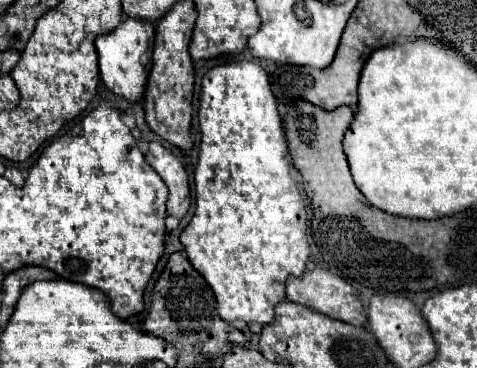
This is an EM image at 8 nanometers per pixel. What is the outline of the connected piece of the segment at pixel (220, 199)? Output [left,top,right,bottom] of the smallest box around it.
[181,62,309,324]

